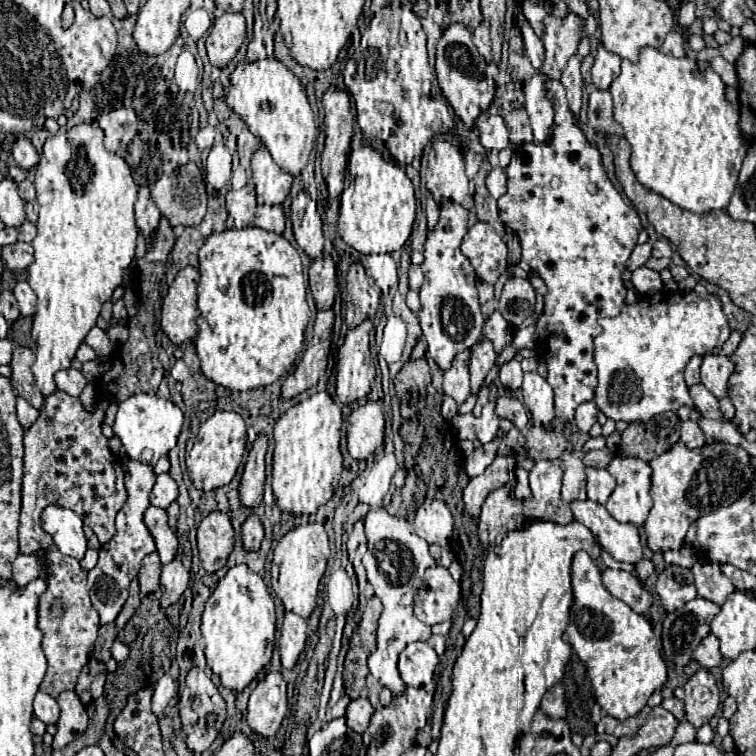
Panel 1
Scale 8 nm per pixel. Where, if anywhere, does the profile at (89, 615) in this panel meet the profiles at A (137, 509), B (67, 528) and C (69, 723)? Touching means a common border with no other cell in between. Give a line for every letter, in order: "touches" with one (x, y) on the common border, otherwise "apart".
A: touches (91, 602)
B: touches (66, 554)
C: touches (64, 690)

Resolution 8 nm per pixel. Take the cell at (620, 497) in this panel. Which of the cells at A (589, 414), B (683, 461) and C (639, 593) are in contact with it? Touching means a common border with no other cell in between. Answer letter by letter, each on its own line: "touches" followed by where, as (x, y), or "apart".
A: apart
B: touches (649, 495)
C: apart

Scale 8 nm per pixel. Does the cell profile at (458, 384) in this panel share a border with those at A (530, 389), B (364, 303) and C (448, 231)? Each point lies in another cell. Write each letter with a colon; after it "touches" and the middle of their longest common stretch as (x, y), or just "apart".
A: apart
B: apart
C: touches (455, 358)

